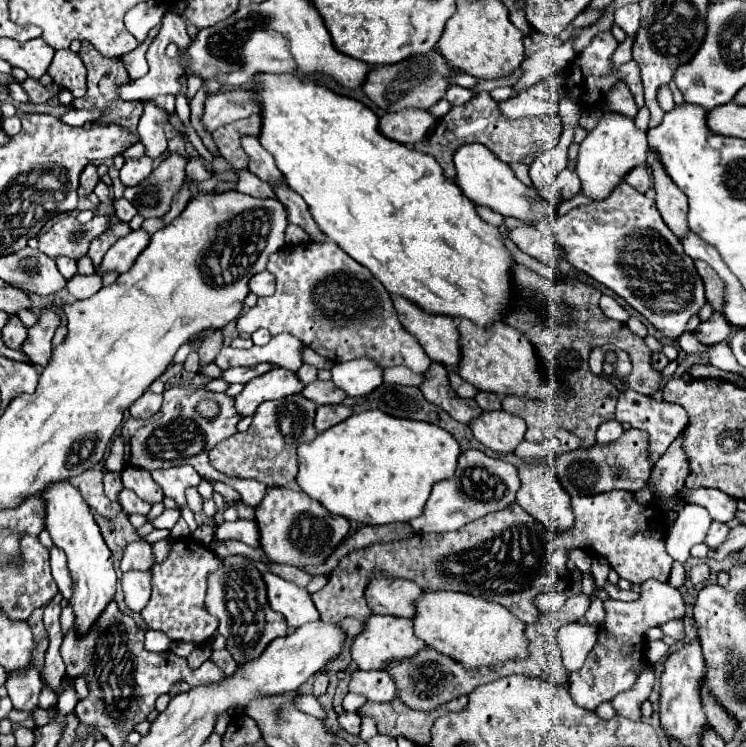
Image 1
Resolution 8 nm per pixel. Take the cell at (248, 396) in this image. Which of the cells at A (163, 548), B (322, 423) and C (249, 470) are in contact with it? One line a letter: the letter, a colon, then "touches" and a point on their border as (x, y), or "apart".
A: apart
B: apart
C: touches (275, 399)

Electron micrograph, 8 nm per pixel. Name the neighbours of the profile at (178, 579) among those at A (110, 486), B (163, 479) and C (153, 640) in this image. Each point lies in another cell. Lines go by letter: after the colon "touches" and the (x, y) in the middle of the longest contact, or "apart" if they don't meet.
A: apart
B: apart
C: touches (163, 633)

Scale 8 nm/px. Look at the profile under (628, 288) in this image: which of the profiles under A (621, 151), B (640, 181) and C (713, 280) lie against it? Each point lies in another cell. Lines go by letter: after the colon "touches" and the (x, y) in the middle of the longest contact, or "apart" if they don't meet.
A: touches (610, 193)
B: touches (633, 188)
C: touches (701, 279)

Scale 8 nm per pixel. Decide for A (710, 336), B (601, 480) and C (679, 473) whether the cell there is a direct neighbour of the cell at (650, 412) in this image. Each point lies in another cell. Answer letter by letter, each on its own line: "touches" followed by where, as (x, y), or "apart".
A: apart
B: touches (648, 442)
C: touches (666, 449)

